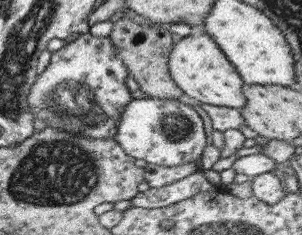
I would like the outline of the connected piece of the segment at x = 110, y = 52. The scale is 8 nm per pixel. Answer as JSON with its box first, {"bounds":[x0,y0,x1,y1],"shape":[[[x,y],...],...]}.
{"bounds":[26,33,132,138],"shape":[[[80,33],[73,37],[73,41],[63,44],[62,47],[56,51],[52,51],[50,53],[48,64],[44,67],[44,70],[35,76],[34,82],[30,85],[30,90],[26,95],[29,113],[36,120],[43,120],[47,124],[46,128],[59,129],[64,132],[74,132],[80,136],[87,136],[88,138],[114,138],[121,112],[128,102],[130,102],[130,99],[132,99],[130,97],[130,92],[123,83],[126,76],[128,76],[127,68],[124,66],[124,63],[117,58],[115,48],[108,37],[94,37],[90,35],[90,33]]]}

